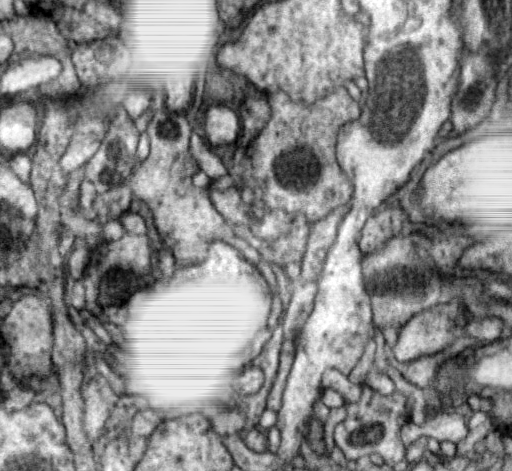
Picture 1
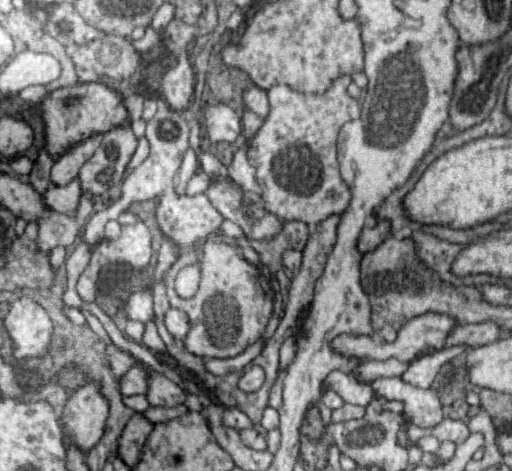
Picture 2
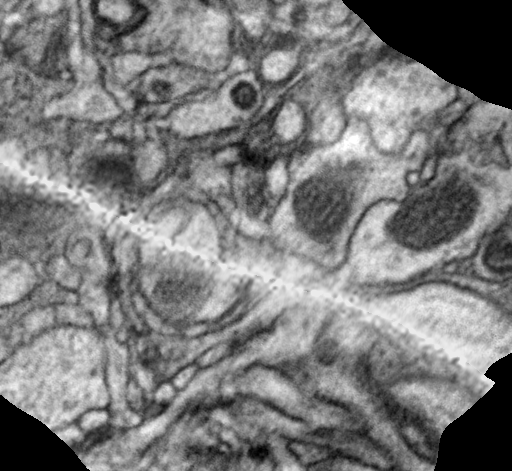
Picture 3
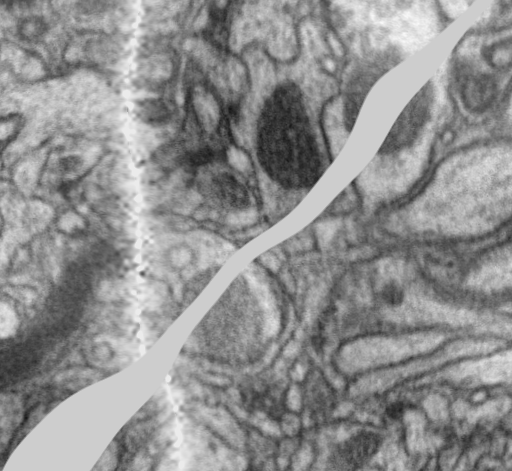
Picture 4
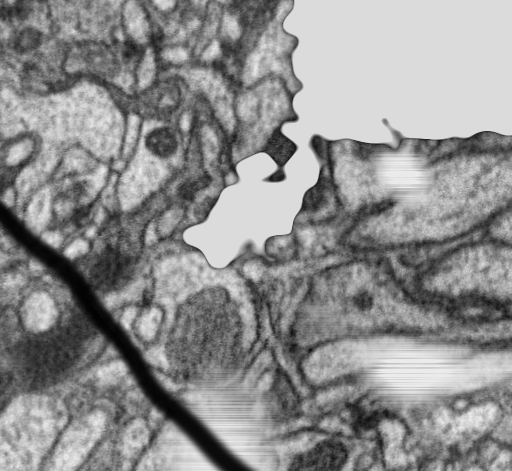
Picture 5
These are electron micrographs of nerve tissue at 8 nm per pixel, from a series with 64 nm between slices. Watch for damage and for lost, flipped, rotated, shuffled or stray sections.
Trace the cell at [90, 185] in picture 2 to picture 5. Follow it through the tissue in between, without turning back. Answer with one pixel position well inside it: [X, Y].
[74, 194]

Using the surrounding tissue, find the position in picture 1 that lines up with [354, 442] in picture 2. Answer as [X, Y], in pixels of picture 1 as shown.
[354, 442]

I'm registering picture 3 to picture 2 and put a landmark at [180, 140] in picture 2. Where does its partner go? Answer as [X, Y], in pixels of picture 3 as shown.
[246, 109]

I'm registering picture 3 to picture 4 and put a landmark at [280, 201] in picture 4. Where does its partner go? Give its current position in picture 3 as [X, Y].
[283, 234]

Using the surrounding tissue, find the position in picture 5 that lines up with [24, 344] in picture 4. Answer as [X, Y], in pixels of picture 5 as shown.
[65, 337]

